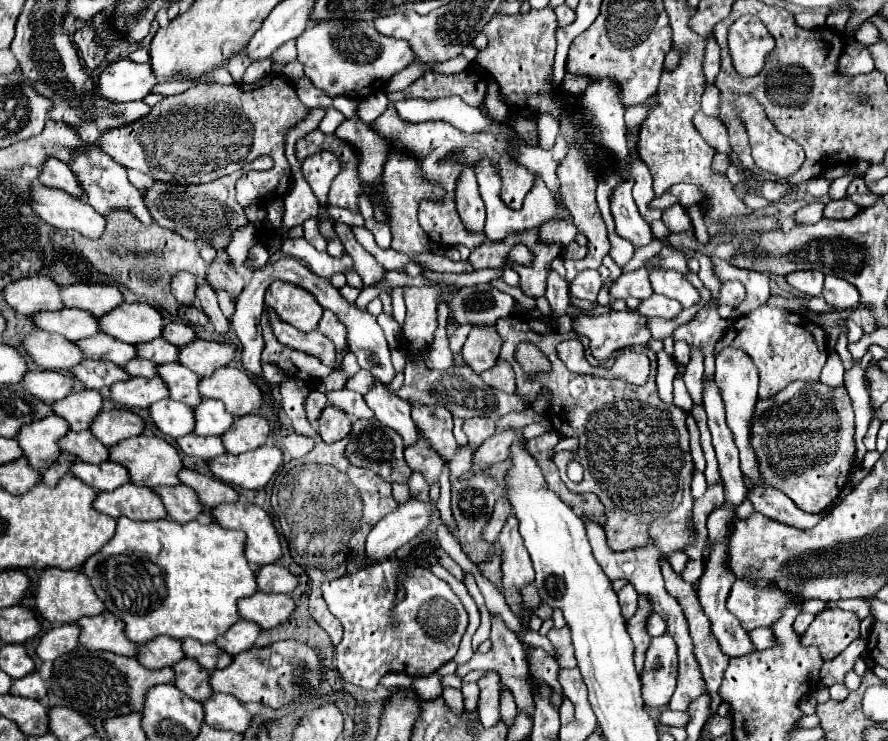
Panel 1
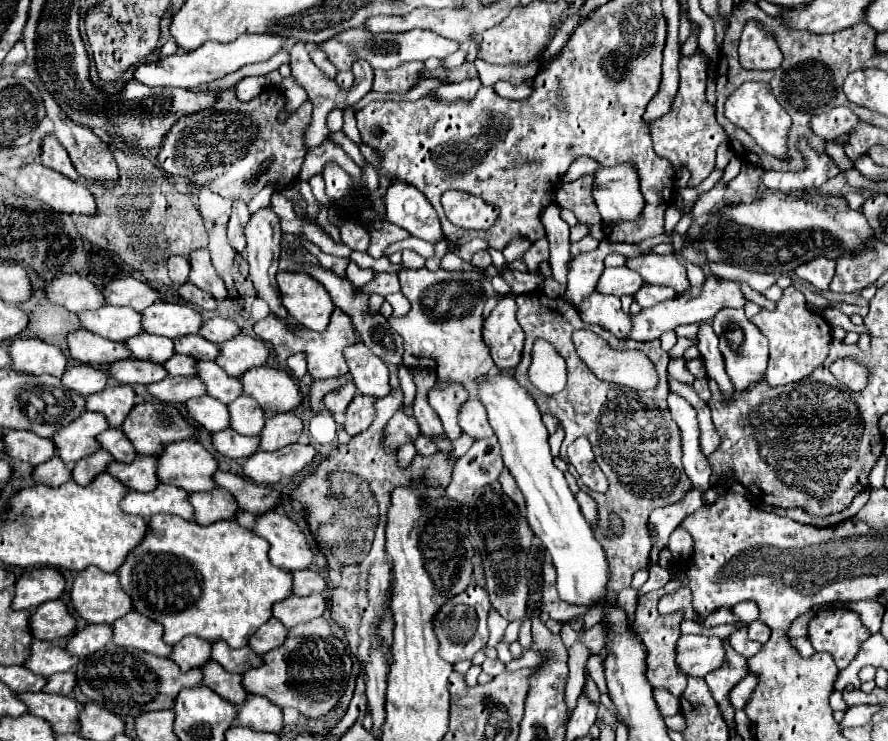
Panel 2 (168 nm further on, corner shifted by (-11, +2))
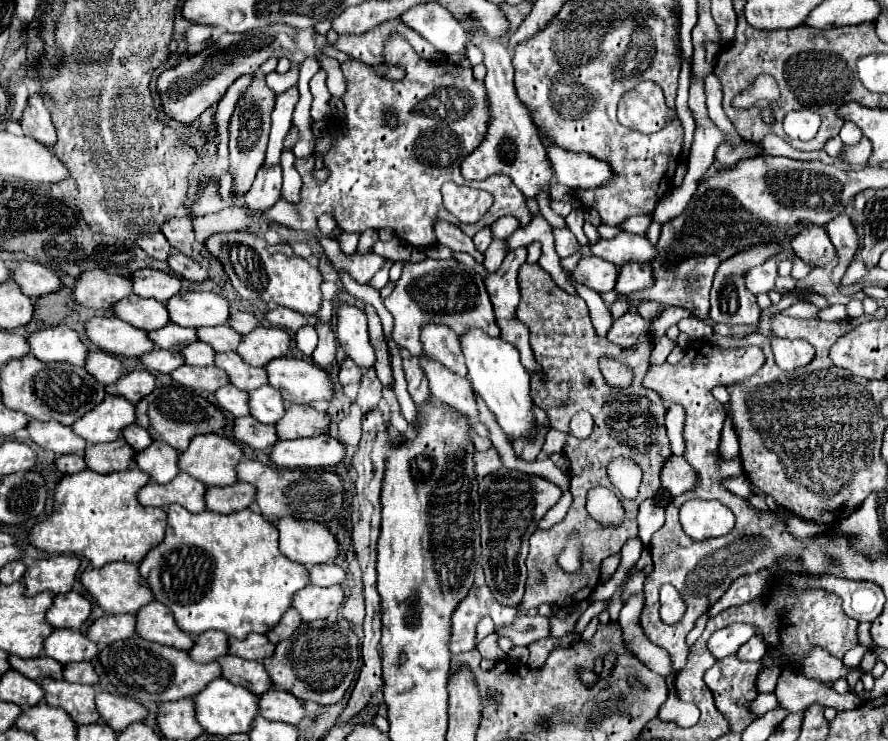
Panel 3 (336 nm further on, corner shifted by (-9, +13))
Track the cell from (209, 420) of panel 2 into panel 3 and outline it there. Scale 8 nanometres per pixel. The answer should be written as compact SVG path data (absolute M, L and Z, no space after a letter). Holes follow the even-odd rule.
M225 385L219 387L217 393L213 393L217 407L221 407L221 411L231 413L233 417L243 417L249 415L249 407L247 407L247 391L241 391L237 387Z

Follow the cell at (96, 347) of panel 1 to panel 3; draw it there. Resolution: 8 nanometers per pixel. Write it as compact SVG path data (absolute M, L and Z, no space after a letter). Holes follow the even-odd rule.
M167 323L165 327L161 327L157 331L149 331L147 335L159 349L167 349L167 351L179 351L187 343L197 341L195 329L187 329L187 327L181 327L175 323Z

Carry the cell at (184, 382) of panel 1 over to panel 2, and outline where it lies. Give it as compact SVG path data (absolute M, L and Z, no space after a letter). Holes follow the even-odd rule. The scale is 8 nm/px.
M199 362L199 376L207 384L207 394L213 398L219 398L225 404L231 404L243 394L241 380L229 376L215 362Z

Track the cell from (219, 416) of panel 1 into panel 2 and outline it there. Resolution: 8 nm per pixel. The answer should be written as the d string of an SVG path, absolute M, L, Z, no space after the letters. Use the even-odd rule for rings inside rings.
M239 396L235 402L229 404L231 410L231 428L239 430L245 436L257 436L265 426L265 410L251 398Z

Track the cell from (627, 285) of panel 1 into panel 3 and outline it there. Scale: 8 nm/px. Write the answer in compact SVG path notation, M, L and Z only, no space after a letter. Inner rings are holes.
M595 255L583 257L577 267L573 269L573 277L587 285L589 289L601 293L601 291L613 291L617 283L617 265L605 263L603 259L597 259Z

